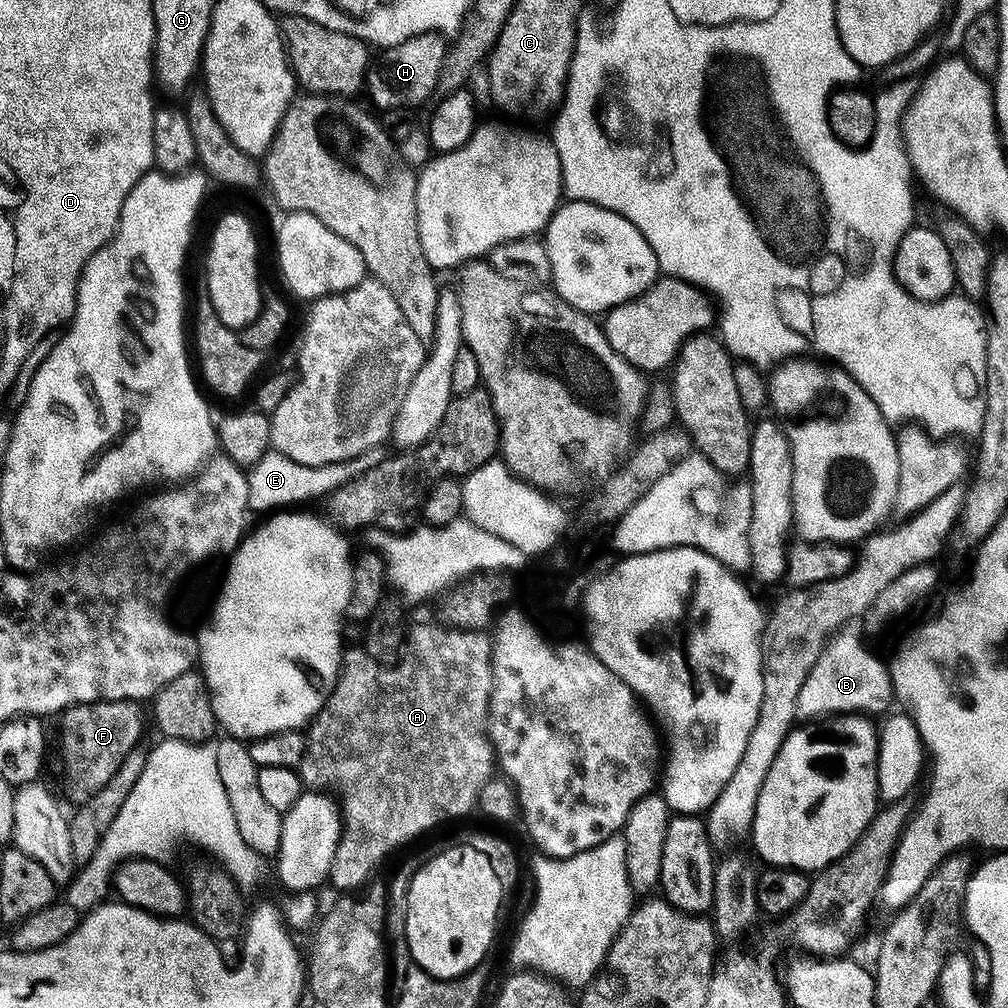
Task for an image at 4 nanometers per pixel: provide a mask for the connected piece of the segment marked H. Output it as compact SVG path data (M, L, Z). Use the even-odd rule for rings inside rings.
M431 35L410 37L400 45L385 48L379 53L380 61L366 72L366 93L378 107L416 108L437 95L441 61L432 57L432 39Z

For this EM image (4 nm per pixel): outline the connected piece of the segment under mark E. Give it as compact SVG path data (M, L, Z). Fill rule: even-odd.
M270 450L252 468L247 471L248 506L253 512L263 514L296 506L298 502L306 502L314 498L323 499L332 494L333 490L348 484L361 475L370 466L367 455L342 464L328 463L324 467L302 466L293 459L286 458L281 452Z

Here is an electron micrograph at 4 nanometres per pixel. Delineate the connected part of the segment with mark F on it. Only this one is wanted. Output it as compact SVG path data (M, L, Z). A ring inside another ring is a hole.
M97 700L94 704L73 704L71 708L64 709L60 720L60 737L54 740L54 748L56 744L56 768L60 771L60 788L64 791L64 796L69 800L72 806L86 802L86 798L94 798L94 794L98 794L98 790L102 790L102 786L106 786L106 782L110 782L110 778L114 778L114 770L118 770L118 766L122 766L122 762L126 758L126 754L130 754L130 750L136 748L140 743L140 735L144 732L144 712L139 703L135 700Z

